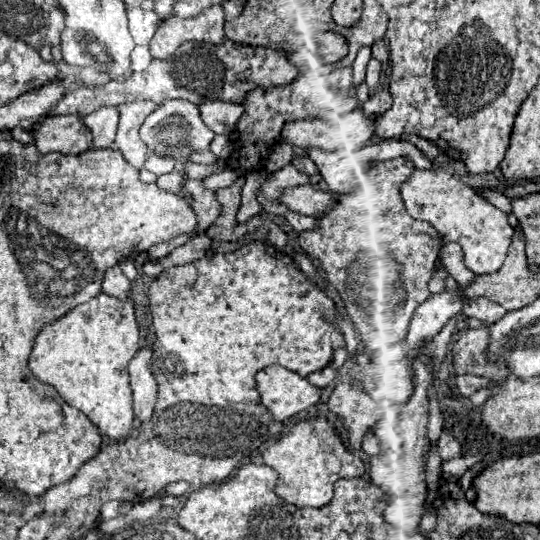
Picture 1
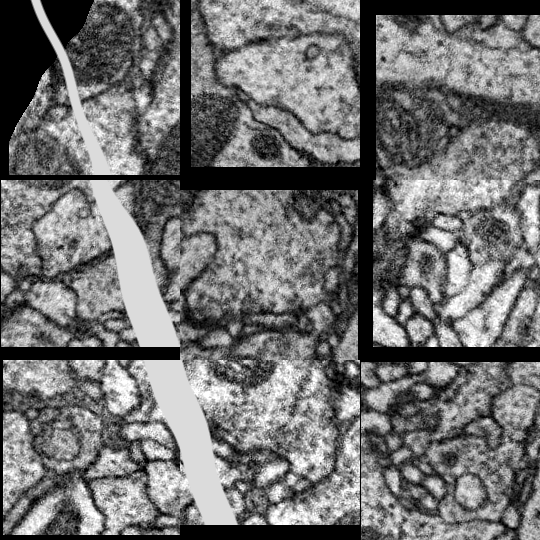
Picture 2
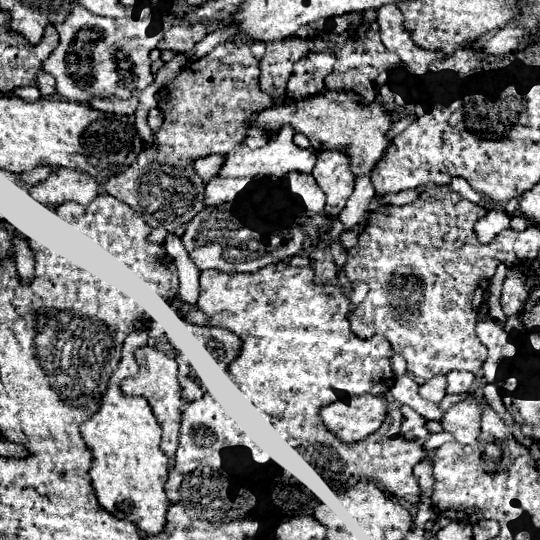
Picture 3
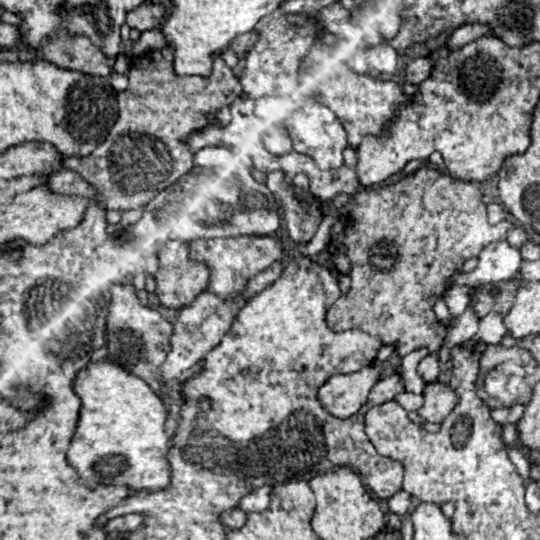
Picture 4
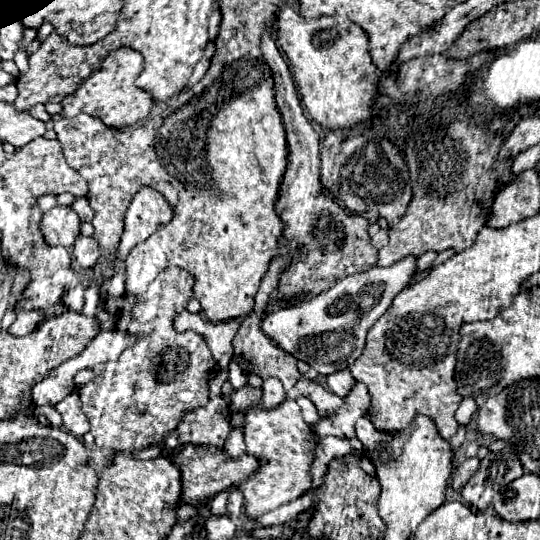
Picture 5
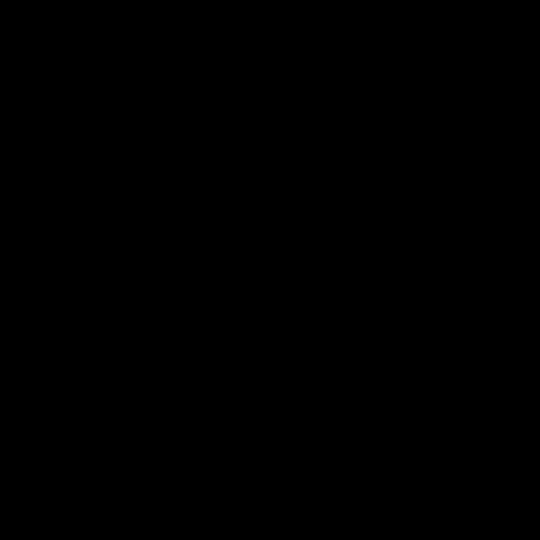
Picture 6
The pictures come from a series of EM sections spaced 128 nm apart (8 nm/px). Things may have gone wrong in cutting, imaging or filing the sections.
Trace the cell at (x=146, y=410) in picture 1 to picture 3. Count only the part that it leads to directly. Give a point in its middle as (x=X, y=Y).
(x=158, y=379)

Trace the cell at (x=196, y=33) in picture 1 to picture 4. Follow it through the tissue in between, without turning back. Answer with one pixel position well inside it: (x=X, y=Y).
(x=145, y=152)

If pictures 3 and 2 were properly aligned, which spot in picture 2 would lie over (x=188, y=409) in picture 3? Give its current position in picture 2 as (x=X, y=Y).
(x=289, y=152)

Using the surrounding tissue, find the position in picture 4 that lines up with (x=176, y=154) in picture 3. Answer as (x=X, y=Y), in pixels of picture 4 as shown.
(x=147, y=128)

